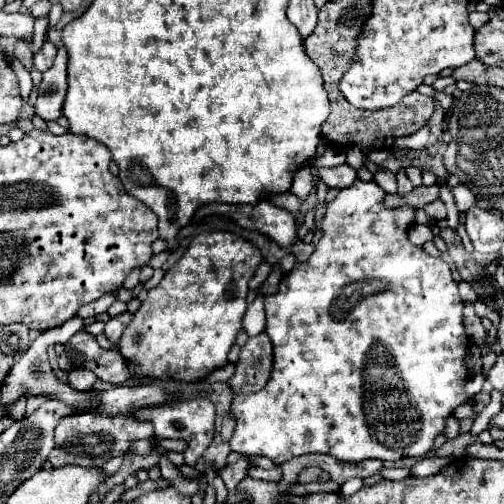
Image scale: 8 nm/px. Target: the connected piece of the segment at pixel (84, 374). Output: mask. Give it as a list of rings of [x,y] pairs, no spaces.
[[[73,369],[67,373],[67,381],[73,389],[79,389],[79,391],[85,391],[85,389],[91,389],[93,387],[93,381],[97,377],[93,375],[93,371],[87,371],[87,369]]]

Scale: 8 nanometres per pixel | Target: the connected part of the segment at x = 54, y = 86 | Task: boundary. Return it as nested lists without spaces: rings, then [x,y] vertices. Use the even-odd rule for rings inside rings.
[[[61,45],[51,69],[43,73],[39,85],[39,97],[35,101],[35,115],[41,119],[57,121],[61,117],[63,101],[67,93],[67,51]]]

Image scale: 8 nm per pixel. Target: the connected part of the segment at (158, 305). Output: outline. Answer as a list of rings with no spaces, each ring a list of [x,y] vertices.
[[[207,231],[197,235],[183,257],[173,265],[171,273],[167,273],[157,287],[149,289],[147,299],[119,339],[121,355],[135,365],[133,373],[137,373],[137,377],[149,375],[155,379],[197,381],[213,369],[223,367],[227,363],[227,353],[241,331],[249,279],[255,275],[261,259],[257,245],[231,231]]]

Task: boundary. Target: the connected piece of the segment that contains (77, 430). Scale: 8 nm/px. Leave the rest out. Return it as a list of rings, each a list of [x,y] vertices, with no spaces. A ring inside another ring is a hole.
[[[77,413],[77,415],[67,415],[61,419],[61,423],[55,427],[55,447],[49,455],[49,463],[53,467],[61,465],[81,465],[81,467],[103,467],[111,457],[121,455],[127,451],[127,447],[137,441],[137,439],[147,439],[155,443],[163,451],[175,451],[183,453],[185,443],[179,439],[157,439],[153,435],[153,425],[147,421],[135,421],[135,419],[101,419],[99,415],[93,413]]]

